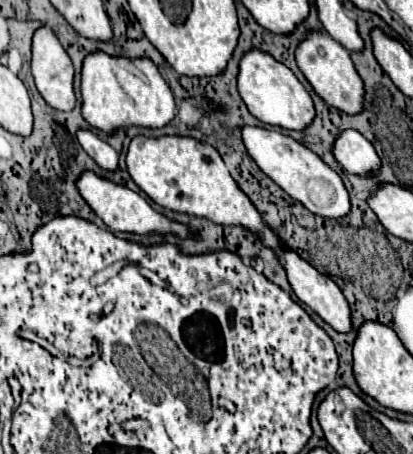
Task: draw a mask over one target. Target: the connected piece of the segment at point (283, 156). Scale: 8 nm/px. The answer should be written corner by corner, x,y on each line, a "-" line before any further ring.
241,126
241,136
255,164
291,198
301,202
309,212
325,218
341,218
349,212
349,194
341,182
341,176
331,170
321,158
317,158
317,154
313,154
307,146
283,132
255,126

